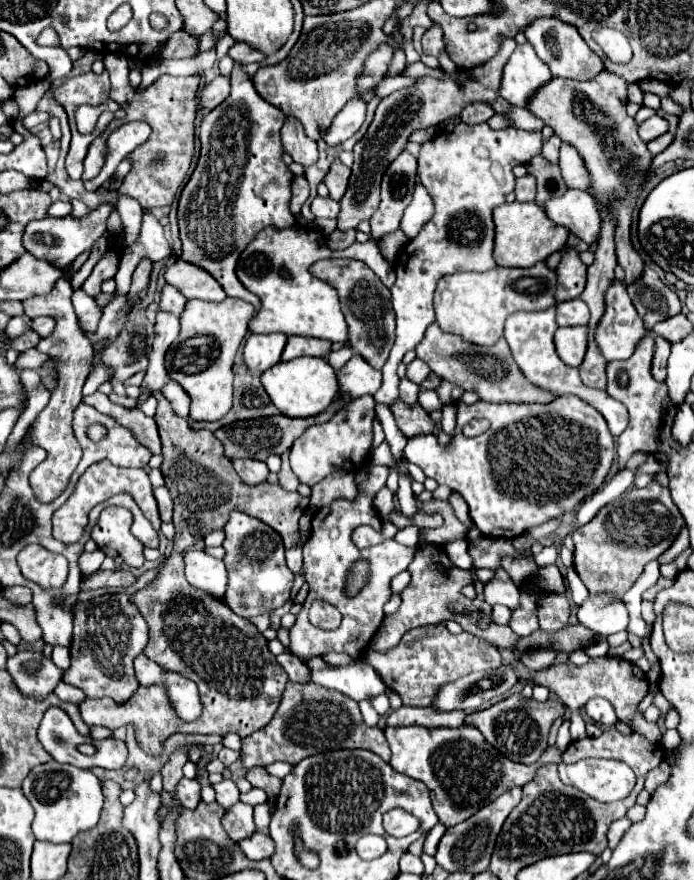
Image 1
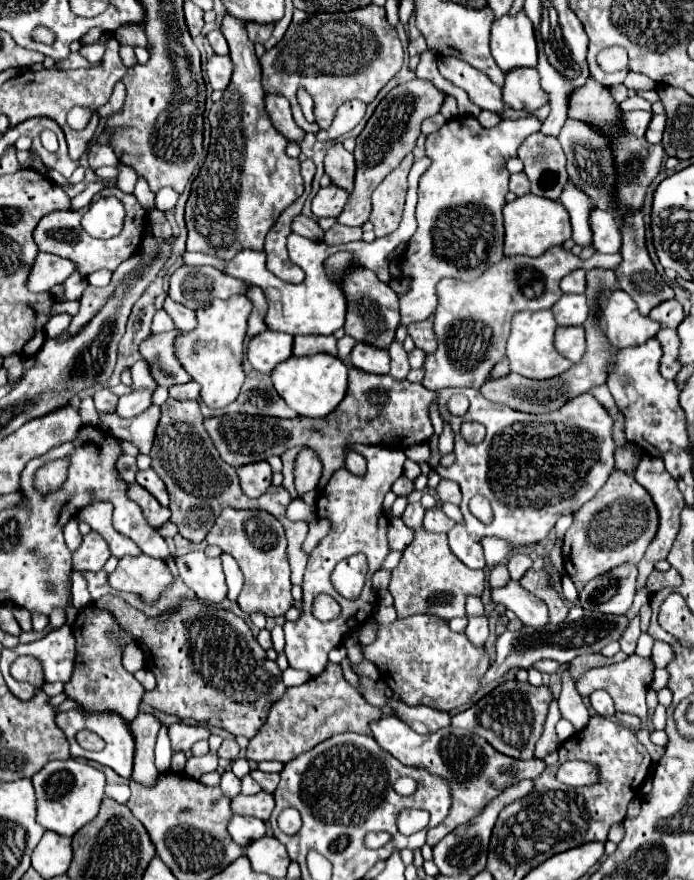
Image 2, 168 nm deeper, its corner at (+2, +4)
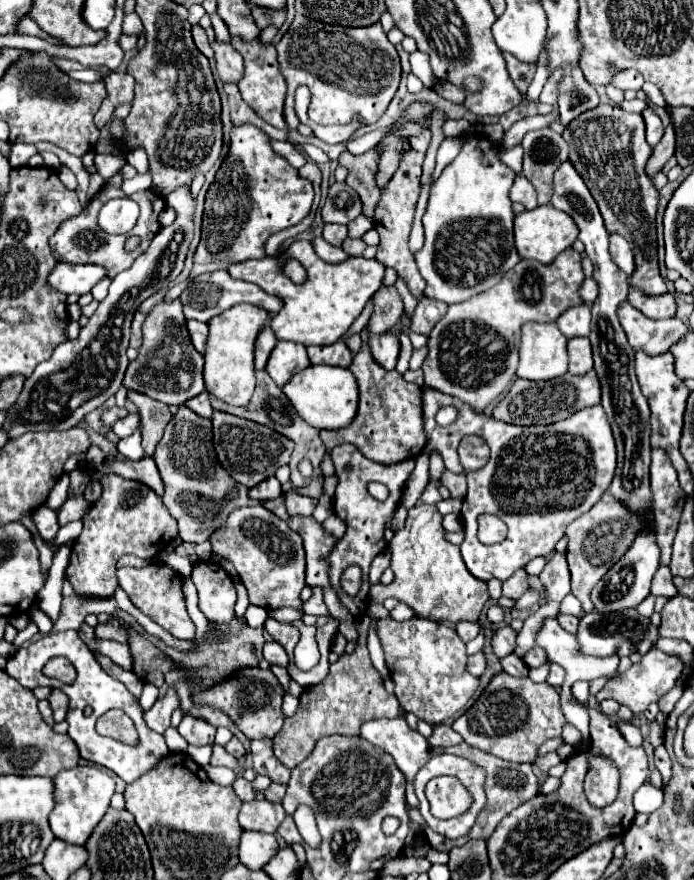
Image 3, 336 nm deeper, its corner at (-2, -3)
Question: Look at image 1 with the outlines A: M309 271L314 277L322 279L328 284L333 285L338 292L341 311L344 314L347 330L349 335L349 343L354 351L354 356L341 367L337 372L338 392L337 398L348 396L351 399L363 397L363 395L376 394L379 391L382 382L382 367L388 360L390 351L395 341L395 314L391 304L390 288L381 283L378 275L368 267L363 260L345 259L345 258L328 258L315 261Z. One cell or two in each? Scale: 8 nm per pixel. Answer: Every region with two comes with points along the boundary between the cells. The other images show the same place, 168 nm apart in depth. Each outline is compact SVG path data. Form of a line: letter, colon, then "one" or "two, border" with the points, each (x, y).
A: two, border (355, 354), (359, 354), (371, 366), (380, 370)

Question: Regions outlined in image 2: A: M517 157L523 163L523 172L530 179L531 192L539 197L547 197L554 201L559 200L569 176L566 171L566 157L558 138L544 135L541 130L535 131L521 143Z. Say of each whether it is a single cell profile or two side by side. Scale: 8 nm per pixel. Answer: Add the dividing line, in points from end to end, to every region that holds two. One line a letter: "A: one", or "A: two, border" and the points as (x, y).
A: one

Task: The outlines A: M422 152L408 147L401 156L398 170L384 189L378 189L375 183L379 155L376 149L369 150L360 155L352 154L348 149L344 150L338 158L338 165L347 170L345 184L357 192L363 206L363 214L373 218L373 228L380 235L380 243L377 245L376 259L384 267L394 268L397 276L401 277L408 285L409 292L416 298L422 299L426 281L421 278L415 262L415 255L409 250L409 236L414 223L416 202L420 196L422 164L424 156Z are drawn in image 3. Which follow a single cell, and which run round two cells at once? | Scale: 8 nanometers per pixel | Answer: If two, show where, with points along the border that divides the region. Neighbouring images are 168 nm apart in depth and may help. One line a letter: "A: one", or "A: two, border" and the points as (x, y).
A: two, border (381, 189), (373, 210), (373, 217)

